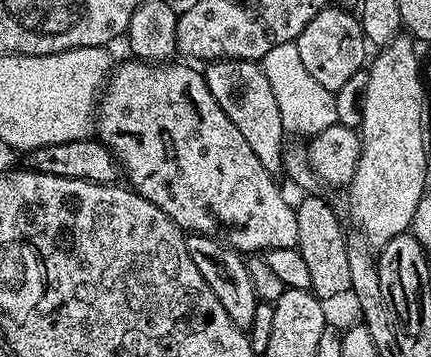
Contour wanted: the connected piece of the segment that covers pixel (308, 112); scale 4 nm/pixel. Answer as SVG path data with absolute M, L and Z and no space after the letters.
M296 42L278 44L276 48L271 48L271 52L261 58L259 65L279 104L279 117L283 119L286 135L309 136L323 128L338 125L334 91L323 88L323 84L318 84L311 77L311 72L307 72L307 67L299 57Z

